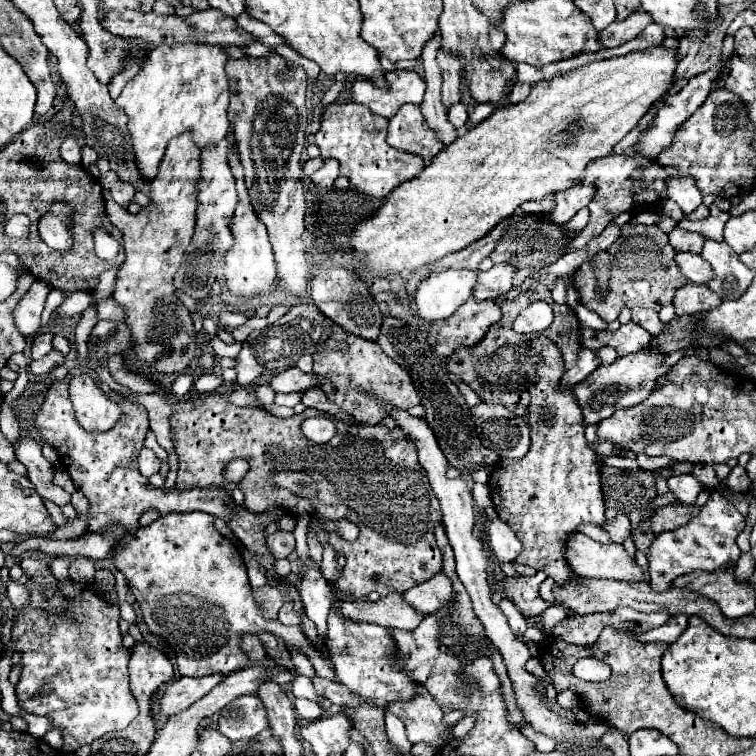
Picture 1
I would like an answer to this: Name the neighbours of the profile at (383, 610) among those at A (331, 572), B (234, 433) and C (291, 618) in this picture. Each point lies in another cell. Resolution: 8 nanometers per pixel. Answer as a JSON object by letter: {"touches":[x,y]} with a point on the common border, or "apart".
{"A":"apart","B":{"touches":[391,592]},"C":"apart"}

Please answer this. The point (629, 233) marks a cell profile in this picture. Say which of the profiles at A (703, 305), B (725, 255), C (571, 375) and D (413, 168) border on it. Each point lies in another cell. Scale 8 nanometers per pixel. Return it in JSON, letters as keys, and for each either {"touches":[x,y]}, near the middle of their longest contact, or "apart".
{"A":{"touches":[676,291]},"B":"apart","C":"apart","D":"apart"}

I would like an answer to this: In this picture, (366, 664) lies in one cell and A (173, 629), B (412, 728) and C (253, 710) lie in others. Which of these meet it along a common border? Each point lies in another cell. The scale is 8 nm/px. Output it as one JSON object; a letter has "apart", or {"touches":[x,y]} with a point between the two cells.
{"A":{"touches":[332,666]},"B":{"touches":[402,700]},"C":"apart"}

